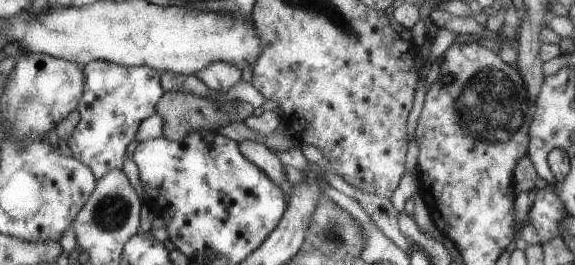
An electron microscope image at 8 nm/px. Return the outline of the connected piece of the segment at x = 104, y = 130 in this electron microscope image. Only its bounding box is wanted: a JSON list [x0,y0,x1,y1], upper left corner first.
[68,60,166,180]

